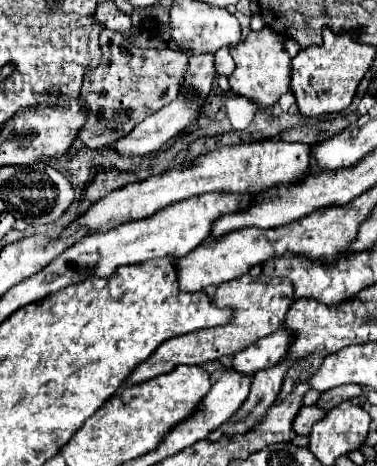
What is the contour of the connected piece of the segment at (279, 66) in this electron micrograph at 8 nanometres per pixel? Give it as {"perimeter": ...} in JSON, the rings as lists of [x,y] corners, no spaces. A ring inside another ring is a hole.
{"perimeter":[[[269,28],[251,32],[245,38],[245,42],[231,46],[229,52],[235,60],[235,70],[229,76],[229,86],[237,96],[249,98],[259,108],[269,108],[269,106],[275,106],[285,92],[289,92],[291,56],[283,50],[283,38],[277,32]]]}

